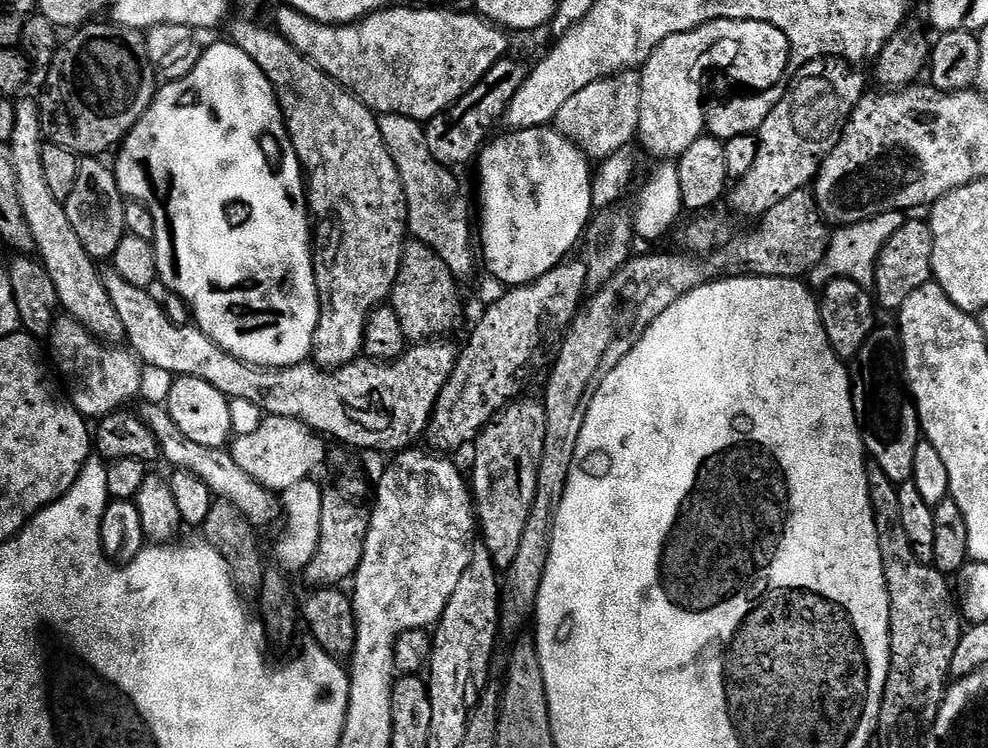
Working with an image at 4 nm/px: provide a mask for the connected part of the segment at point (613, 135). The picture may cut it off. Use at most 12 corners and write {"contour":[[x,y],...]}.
{"contour":[[639,71],[590,82],[554,124],[593,161],[640,126]]}

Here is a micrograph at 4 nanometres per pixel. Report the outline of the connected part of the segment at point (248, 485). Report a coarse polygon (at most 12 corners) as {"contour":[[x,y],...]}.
{"contour":[[160,403],[140,414],[162,456],[202,479],[253,527],[282,514],[281,501],[246,474],[231,451],[182,434]]}

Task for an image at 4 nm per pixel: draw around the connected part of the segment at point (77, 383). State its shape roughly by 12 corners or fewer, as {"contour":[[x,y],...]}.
{"contour":[[64,314],[48,352],[85,418],[140,388],[141,365]]}

